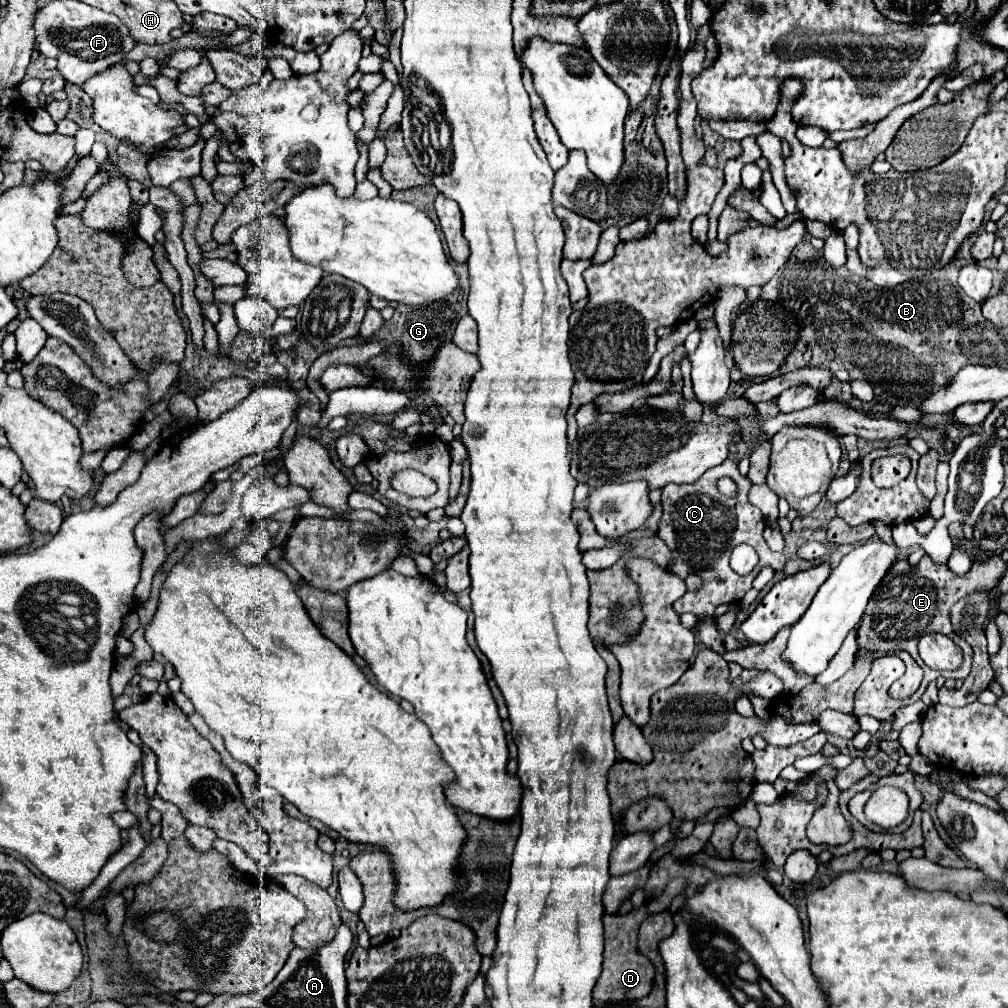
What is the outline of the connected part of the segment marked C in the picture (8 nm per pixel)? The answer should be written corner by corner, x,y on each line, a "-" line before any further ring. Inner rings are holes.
734,445
730,449
728,461
722,465
716,465
704,473
694,483
688,485
666,485
662,489
662,517
658,521
658,537
670,547
672,551
672,563
668,563
668,571
672,575
678,575
680,579
686,579
688,575
698,575
702,579
702,589
698,591
686,591
680,599
674,601
672,609
676,613
694,613
698,617
712,619
712,613
722,603
740,603
744,593
752,587
754,577
758,571
766,565
770,565
774,571
782,569
786,559
784,553
774,553
766,545
762,531
764,531
764,515
758,507
754,507
748,501
748,489
750,481
748,477
742,477
738,471
738,465
734,463
-
722,477
730,477
738,485
736,497
726,497
718,491
716,481
-
746,543
756,549
758,553
758,565
748,575
738,575
728,565
730,553
736,545

